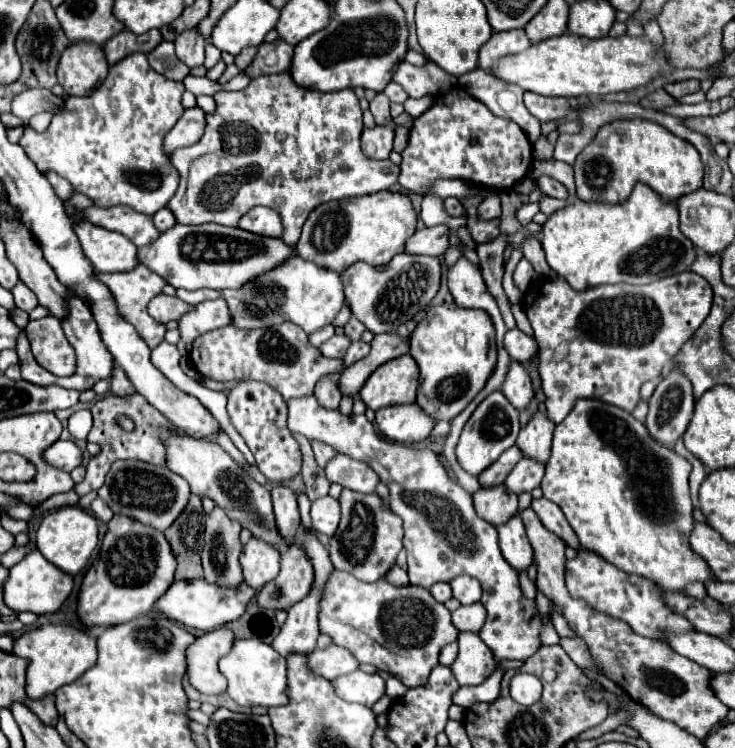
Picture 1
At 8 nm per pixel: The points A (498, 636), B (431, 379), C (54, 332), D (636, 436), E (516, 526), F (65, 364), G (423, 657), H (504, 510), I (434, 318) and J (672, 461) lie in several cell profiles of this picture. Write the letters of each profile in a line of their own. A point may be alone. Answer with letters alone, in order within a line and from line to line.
A
B I
C F
D J
E
G
H

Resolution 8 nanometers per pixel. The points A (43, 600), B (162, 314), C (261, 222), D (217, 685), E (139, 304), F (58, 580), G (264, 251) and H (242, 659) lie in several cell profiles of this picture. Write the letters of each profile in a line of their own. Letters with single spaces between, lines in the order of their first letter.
A F
B
C
D
E
G
H

